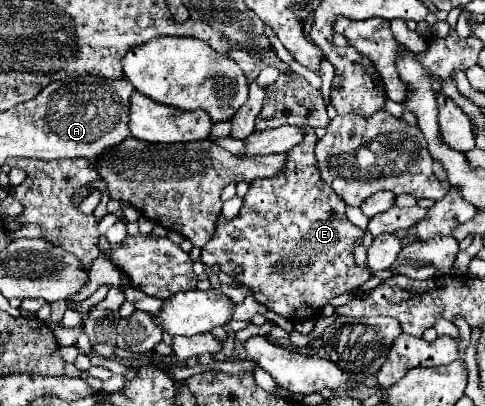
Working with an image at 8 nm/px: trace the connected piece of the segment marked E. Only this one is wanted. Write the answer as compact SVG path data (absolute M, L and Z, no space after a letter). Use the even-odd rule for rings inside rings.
M303 127L305 137L301 145L289 149L285 159L285 169L277 177L263 177L249 185L249 191L243 199L243 207L233 221L219 217L215 237L201 249L201 261L205 265L219 265L219 269L235 279L241 279L253 292L253 297L277 315L303 319L318 315L321 308L337 295L351 293L371 279L371 271L355 265L353 247L361 243L363 231L355 227L343 213L345 203L325 181L321 181L317 161L315 161L315 129ZM235 265L241 265L243 271L235 275Z

